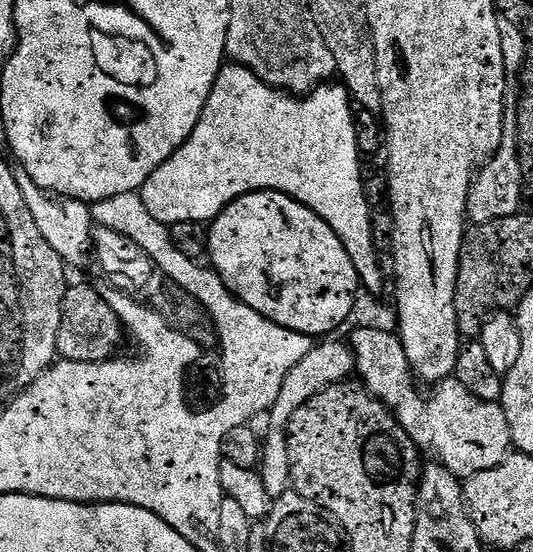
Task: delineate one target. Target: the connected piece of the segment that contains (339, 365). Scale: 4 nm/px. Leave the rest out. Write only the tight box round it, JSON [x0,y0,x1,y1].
[258,338,356,498]

